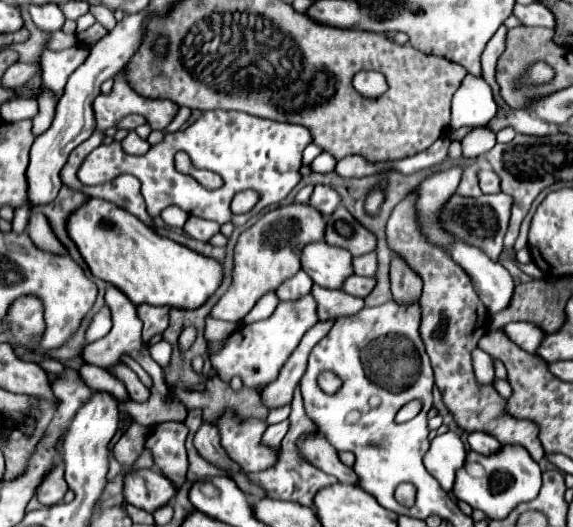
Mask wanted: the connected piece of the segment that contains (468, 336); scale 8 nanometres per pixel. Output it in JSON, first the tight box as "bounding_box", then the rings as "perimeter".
{"bounding_box":[386,197,546,461],"perimeter":[[[414,197],[402,199],[388,223],[386,223],[386,243],[394,255],[400,255],[412,271],[422,279],[422,297],[420,297],[420,337],[424,341],[426,353],[432,361],[434,385],[442,393],[442,401],[452,413],[456,425],[466,433],[484,431],[496,437],[502,445],[522,445],[534,461],[540,461],[546,453],[538,439],[538,427],[526,419],[514,419],[506,413],[506,401],[496,393],[492,385],[480,387],[474,379],[470,351],[478,345],[478,339],[488,331],[490,315],[482,301],[478,299],[470,277],[458,267],[442,249],[436,249],[426,243],[420,233],[420,225],[414,221]]]}

